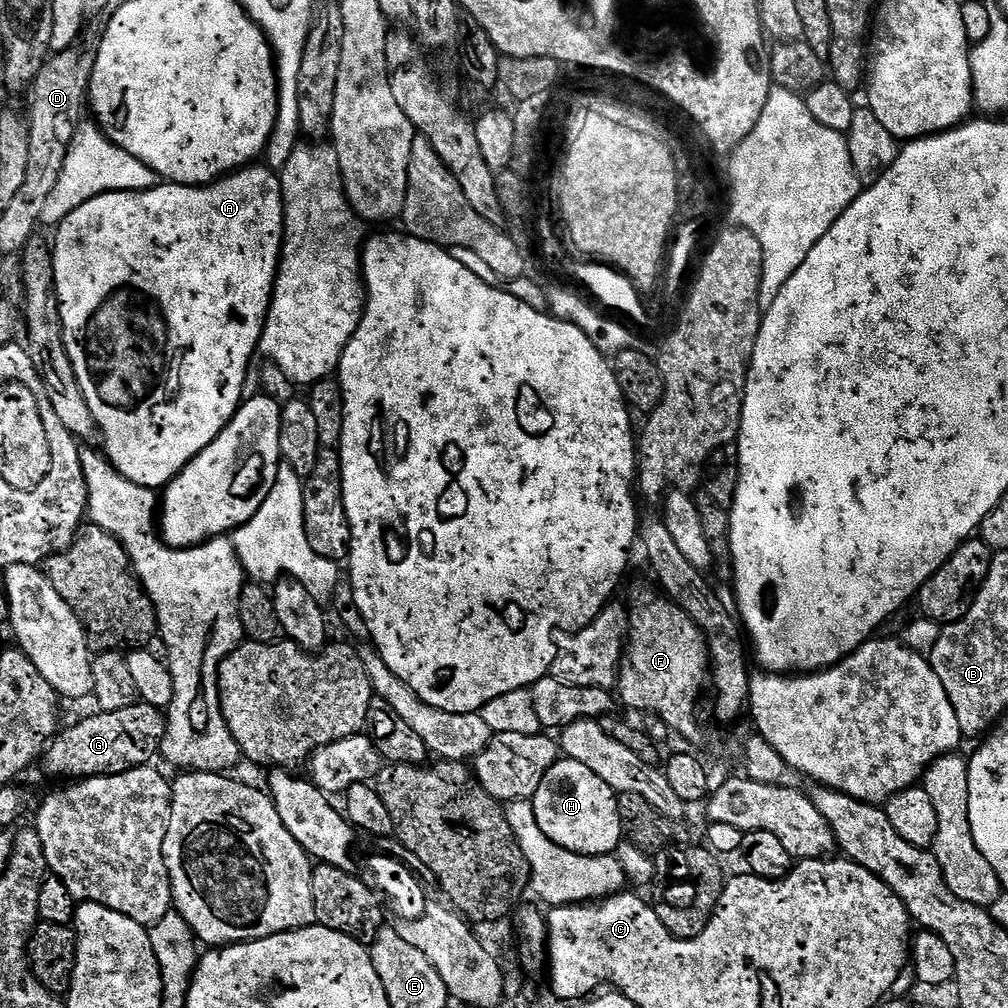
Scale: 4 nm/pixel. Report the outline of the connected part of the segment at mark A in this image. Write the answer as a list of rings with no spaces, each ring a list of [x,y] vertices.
[[[249,166],[249,167],[247,167],[247,168],[241,168],[241,169],[239,169],[239,170],[237,170],[237,171],[235,171],[235,172],[233,172],[233,173],[231,173],[231,174],[229,174],[229,175],[227,175],[227,176],[225,176],[225,177],[223,177],[223,178],[221,178],[221,179],[219,179],[219,180],[217,180],[217,181],[216,181],[216,183],[214,183],[214,184],[205,184],[205,185],[203,185],[203,186],[189,186],[189,185],[187,185],[187,184],[170,184],[170,183],[167,183],[167,182],[160,182],[160,183],[157,183],[157,185],[156,185],[156,187],[154,187],[154,188],[151,188],[151,189],[150,189],[150,190],[146,190],[146,191],[145,191],[145,192],[107,192],[107,193],[106,193],[106,194],[102,194],[102,195],[101,195],[101,196],[95,196],[95,197],[94,197],[94,198],[90,198],[90,199],[89,199],[89,200],[88,200],[88,201],[86,201],[86,203],[84,203],[84,204],[83,204],[83,205],[82,205],[82,206],[78,206],[78,210],[74,210],[74,211],[73,211],[73,212],[72,212],[72,213],[71,213],[71,214],[69,214],[69,215],[68,215],[68,217],[66,217],[66,218],[65,218],[65,219],[64,219],[64,221],[63,221],[63,222],[62,222],[62,223],[61,223],[61,224],[59,224],[59,225],[58,225],[58,227],[57,227],[57,228],[56,228],[56,229],[55,229],[55,232],[56,232],[56,248],[55,248],[55,244],[54,244],[54,251],[53,251],[53,252],[52,252],[52,257],[53,257],[53,258],[54,258],[54,278],[55,278],[55,279],[56,279],[56,289],[57,289],[57,290],[58,290],[58,302],[59,302],[59,303],[60,303],[60,313],[61,313],[61,314],[62,314],[62,330],[63,330],[63,331],[64,331],[64,341],[65,341],[65,342],[66,342],[66,350],[67,350],[67,351],[68,351],[68,353],[69,353],[69,354],[70,354],[70,362],[74,362],[74,374],[78,374],[78,386],[82,386],[82,394],[86,394],[86,402],[90,402],[90,414],[94,414],[94,418],[95,418],[95,419],[96,419],[96,421],[97,421],[97,422],[98,422],[98,426],[99,426],[99,427],[100,427],[100,435],[101,435],[101,437],[102,437],[102,445],[103,445],[103,444],[104,444],[104,448],[103,448],[103,447],[102,447],[102,452],[103,452],[103,455],[105,455],[105,456],[107,456],[107,458],[108,458],[108,460],[109,460],[109,461],[110,461],[110,462],[111,462],[111,464],[113,464],[113,466],[114,466],[114,467],[116,467],[116,468],[117,468],[117,469],[118,469],[118,470],[119,470],[119,471],[120,471],[120,473],[122,473],[122,475],[124,475],[124,476],[125,476],[125,477],[126,477],[126,478],[130,478],[130,482],[138,482],[138,486],[142,486],[142,487],[143,487],[143,488],[150,488],[150,489],[153,489],[153,490],[163,490],[163,489],[165,489],[165,488],[167,488],[167,486],[168,486],[168,484],[169,484],[169,482],[170,482],[170,481],[171,481],[171,480],[172,480],[172,479],[174,479],[174,478],[175,478],[175,476],[177,476],[177,475],[178,475],[178,473],[179,473],[179,472],[180,472],[180,471],[181,471],[181,470],[182,470],[182,469],[184,469],[184,467],[186,467],[186,465],[188,465],[188,464],[189,464],[189,462],[191,462],[191,461],[192,461],[192,459],[193,459],[193,458],[195,458],[195,456],[197,456],[197,455],[198,455],[198,454],[202,454],[202,450],[206,450],[206,446],[210,446],[210,445],[211,445],[211,444],[212,444],[212,443],[214,443],[214,442],[215,442],[215,441],[216,441],[216,439],[217,439],[217,438],[218,438],[218,434],[222,434],[222,430],[223,430],[223,429],[224,429],[224,428],[225,428],[225,426],[227,426],[227,425],[228,425],[228,424],[229,424],[229,422],[231,422],[231,420],[232,420],[232,416],[233,416],[233,415],[234,415],[234,414],[235,414],[235,413],[236,413],[236,411],[237,411],[237,410],[238,410],[238,409],[239,409],[239,408],[240,408],[240,405],[241,405],[241,403],[242,403],[242,401],[243,401],[243,400],[244,400],[244,399],[245,399],[245,396],[246,396],[246,391],[245,391],[245,392],[244,392],[244,383],[246,383],[246,382],[247,382],[247,380],[248,380],[248,367],[250,367],[250,366],[251,366],[251,364],[252,364],[252,355],[253,355],[253,356],[254,356],[254,357],[255,357],[255,356],[256,356],[256,355],[257,355],[257,352],[258,352],[258,349],[259,349],[259,346],[260,346],[260,336],[261,336],[261,335],[262,335],[262,334],[263,334],[263,333],[264,333],[264,323],[265,323],[265,322],[266,322],[266,321],[267,321],[267,320],[268,320],[268,307],[270,307],[270,305],[272,305],[272,291],[273,291],[273,290],[275,290],[275,288],[276,288],[276,273],[277,273],[277,272],[279,272],[279,270],[280,270],[280,257],[281,257],[281,255],[282,255],[282,253],[283,253],[283,251],[284,251],[284,195],[283,195],[283,194],[282,194],[282,186],[281,186],[281,185],[280,185],[280,177],[279,177],[279,175],[277,175],[277,173],[276,173],[276,172],[275,172],[275,171],[273,171],[273,169],[271,169],[271,168],[269,168],[269,167],[267,167],[267,166],[261,166],[261,168],[256,168],[256,167],[260,167],[260,166]]]

